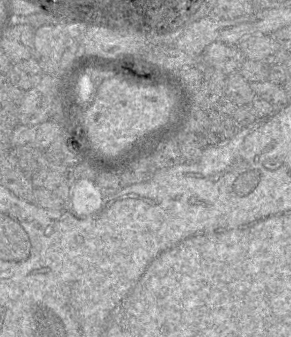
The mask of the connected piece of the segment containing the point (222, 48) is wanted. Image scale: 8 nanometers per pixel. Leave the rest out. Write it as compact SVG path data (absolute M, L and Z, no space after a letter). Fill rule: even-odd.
M213 42L202 53L202 67L213 67L226 75L239 72L245 58L237 45Z

